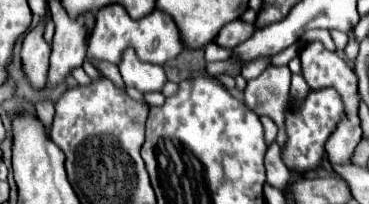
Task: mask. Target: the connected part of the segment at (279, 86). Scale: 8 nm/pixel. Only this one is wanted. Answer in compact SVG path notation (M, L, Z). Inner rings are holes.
M268 67L260 77L248 81L244 91L246 107L256 115L268 115L278 125L276 143L284 149L284 117L288 107L288 89L290 89L290 69L288 67Z

